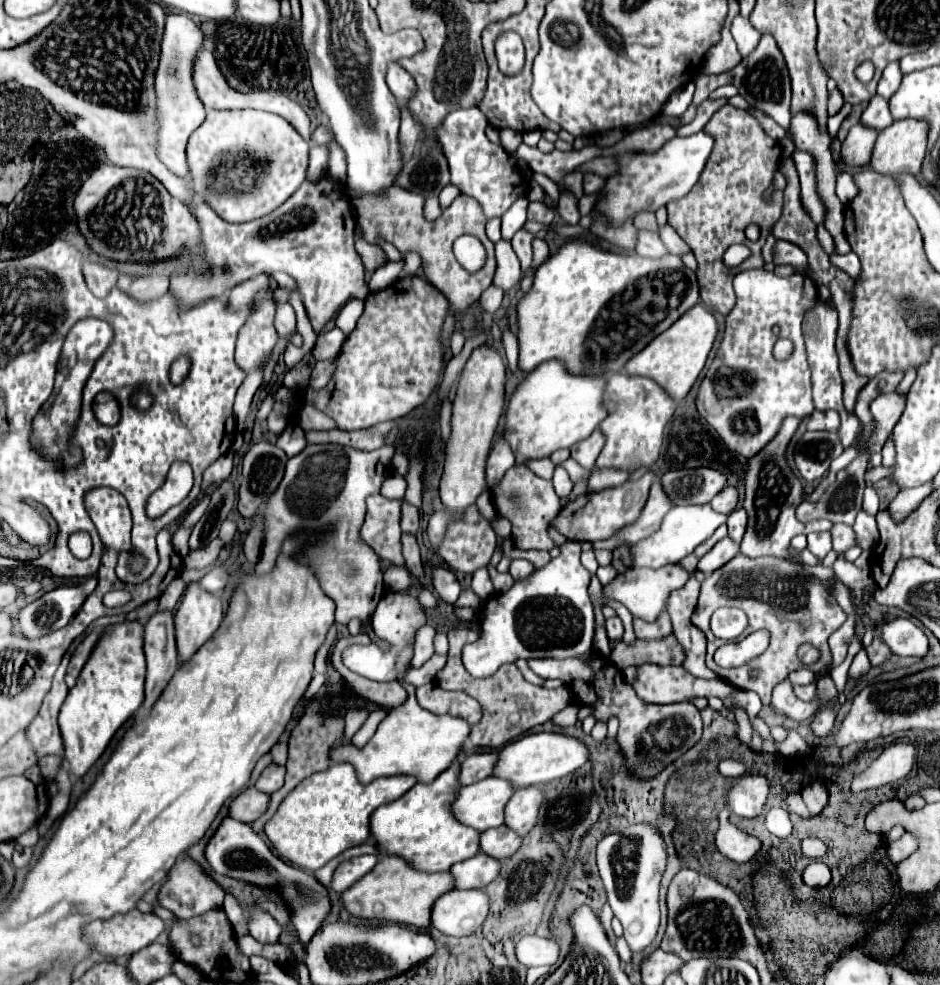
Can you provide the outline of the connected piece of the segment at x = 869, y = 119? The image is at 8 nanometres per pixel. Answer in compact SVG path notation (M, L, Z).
M873 96L869 100L869 106L865 108L863 116L861 116L861 122L875 128L875 130L883 130L887 126L893 124L893 116L891 116L891 110L889 110L889 100L885 100L883 96Z

